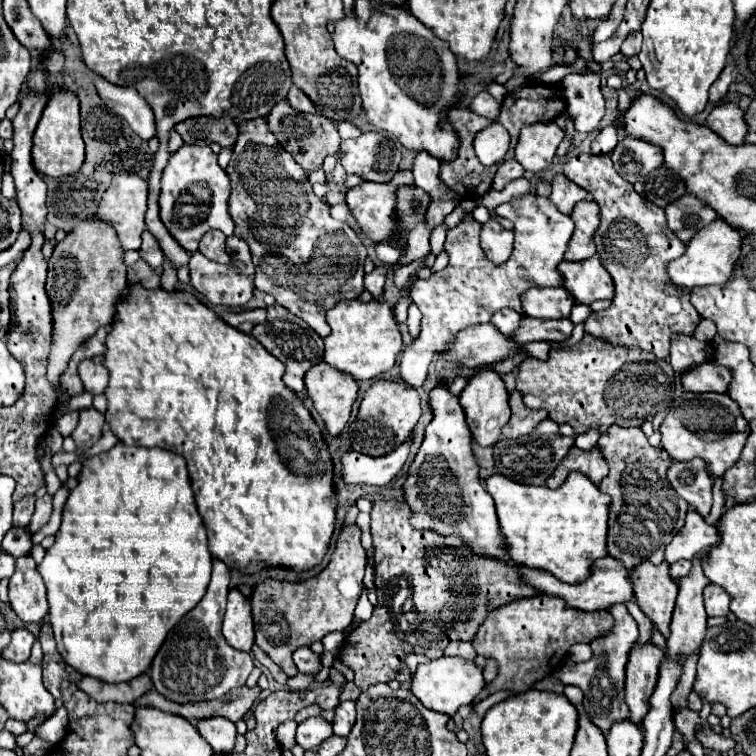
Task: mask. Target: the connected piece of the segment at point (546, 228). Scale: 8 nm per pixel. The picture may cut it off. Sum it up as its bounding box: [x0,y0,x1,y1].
[400,194,574,388]

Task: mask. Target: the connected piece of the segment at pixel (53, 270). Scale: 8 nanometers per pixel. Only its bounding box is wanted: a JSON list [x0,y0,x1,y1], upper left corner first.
[46,216,126,382]

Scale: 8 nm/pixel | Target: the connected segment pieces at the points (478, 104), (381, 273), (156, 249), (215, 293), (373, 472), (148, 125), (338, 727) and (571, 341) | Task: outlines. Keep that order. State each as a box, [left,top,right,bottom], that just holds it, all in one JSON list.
[[468,92,500,120],[364,266,386,300],[140,230,166,268],[188,236,254,306],[342,440,410,486],[92,74,156,140],[334,702,356,736],[552,323,585,349]]

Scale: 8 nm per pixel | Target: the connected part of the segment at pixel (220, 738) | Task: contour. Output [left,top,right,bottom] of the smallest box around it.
[196,718,236,752]

